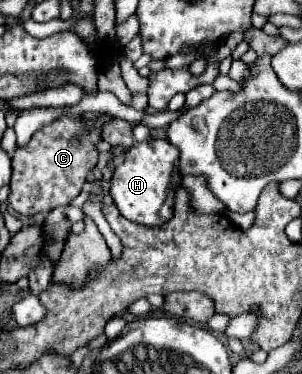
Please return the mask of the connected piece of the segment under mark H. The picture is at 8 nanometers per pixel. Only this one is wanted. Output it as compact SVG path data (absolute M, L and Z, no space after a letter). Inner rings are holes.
M148 139L144 143L132 145L122 161L116 165L110 193L120 209L120 213L134 223L146 225L146 227L160 227L174 215L174 193L180 185L180 173L178 173L178 149L168 143L166 139Z

